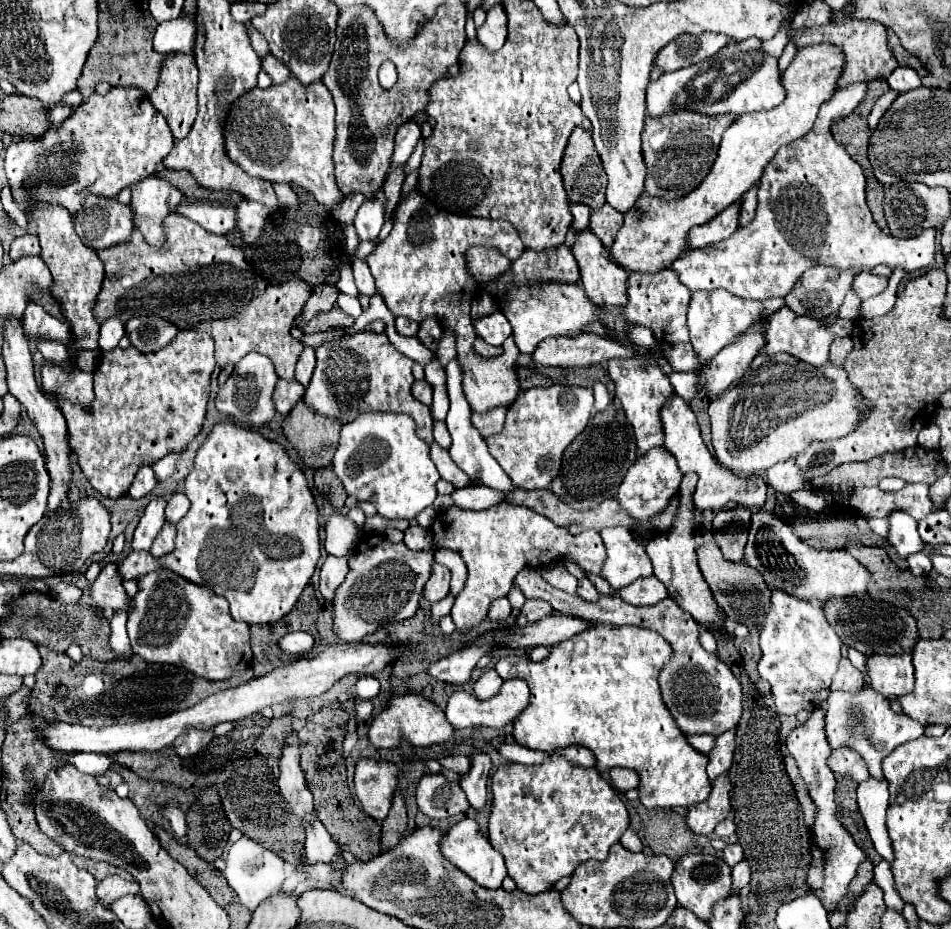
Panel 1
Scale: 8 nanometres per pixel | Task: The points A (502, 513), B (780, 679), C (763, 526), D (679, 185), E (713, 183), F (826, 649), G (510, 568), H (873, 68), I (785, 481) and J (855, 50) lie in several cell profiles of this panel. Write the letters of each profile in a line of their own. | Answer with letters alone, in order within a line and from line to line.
A G
B F
C
D
E
H J
I

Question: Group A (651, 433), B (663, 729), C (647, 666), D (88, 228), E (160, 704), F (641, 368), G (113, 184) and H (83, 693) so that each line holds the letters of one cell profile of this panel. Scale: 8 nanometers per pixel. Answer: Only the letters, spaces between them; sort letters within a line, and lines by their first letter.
A F
B C
D
E H
G

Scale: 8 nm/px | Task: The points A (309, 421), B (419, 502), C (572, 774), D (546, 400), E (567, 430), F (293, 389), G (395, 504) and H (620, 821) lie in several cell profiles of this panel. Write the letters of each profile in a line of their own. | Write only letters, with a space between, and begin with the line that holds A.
A
B G
C H
D E
F

